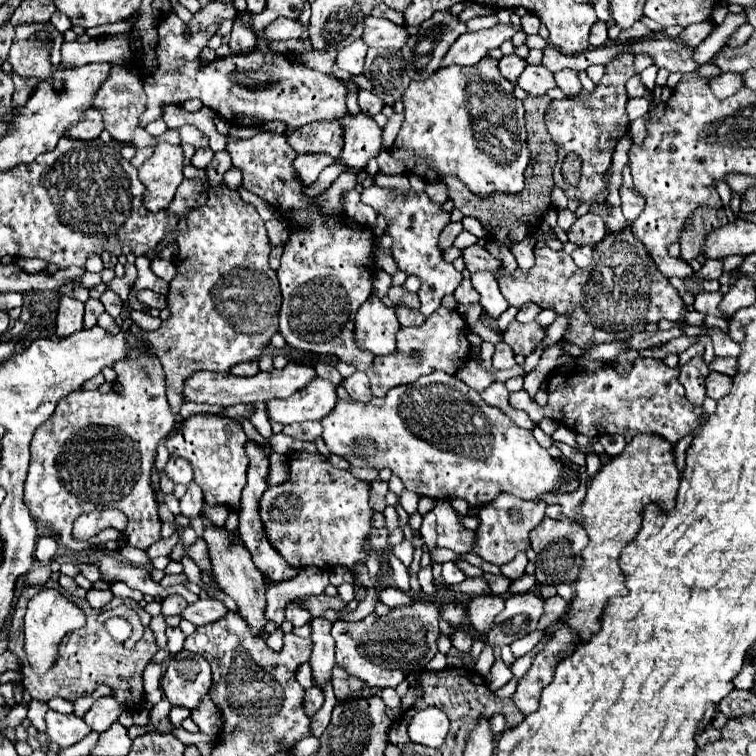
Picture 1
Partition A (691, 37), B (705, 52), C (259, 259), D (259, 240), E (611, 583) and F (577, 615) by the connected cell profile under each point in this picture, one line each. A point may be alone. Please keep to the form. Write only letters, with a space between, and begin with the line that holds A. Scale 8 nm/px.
A
B
C D
E F

